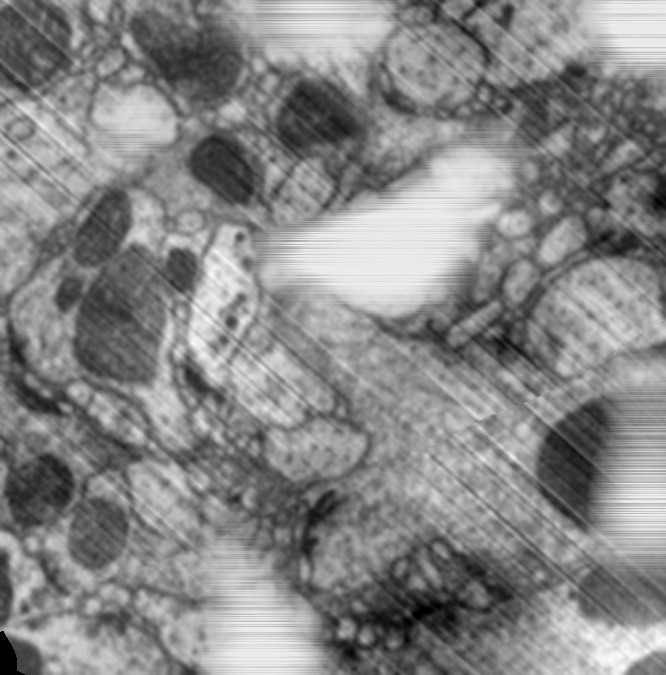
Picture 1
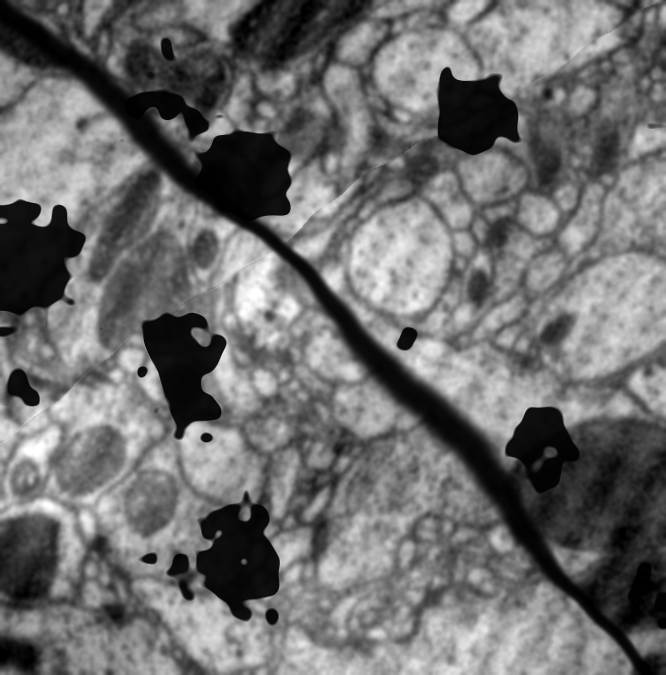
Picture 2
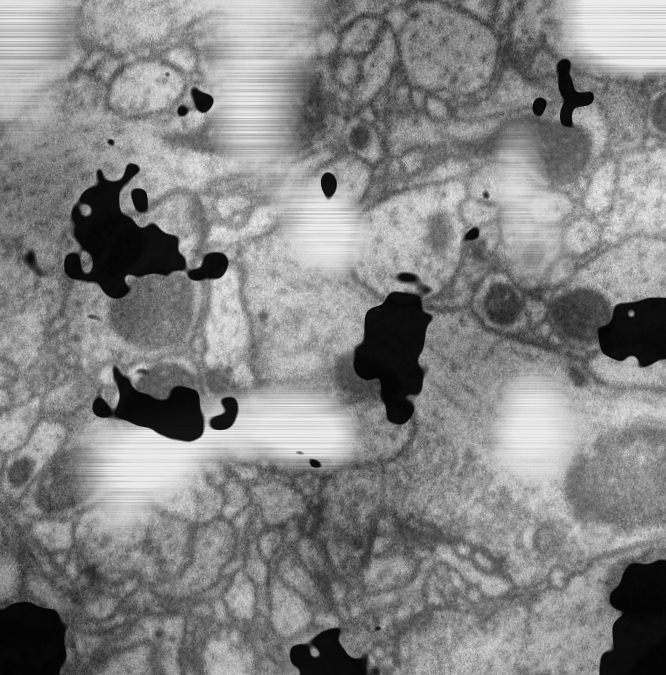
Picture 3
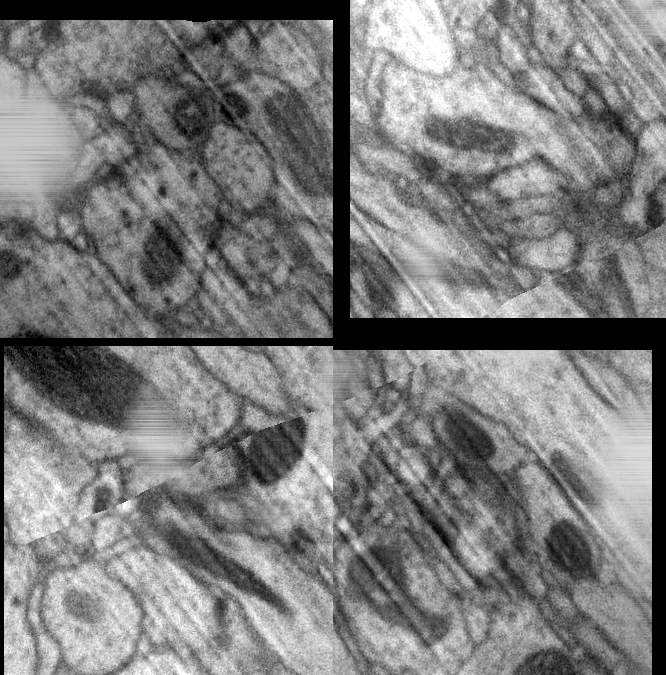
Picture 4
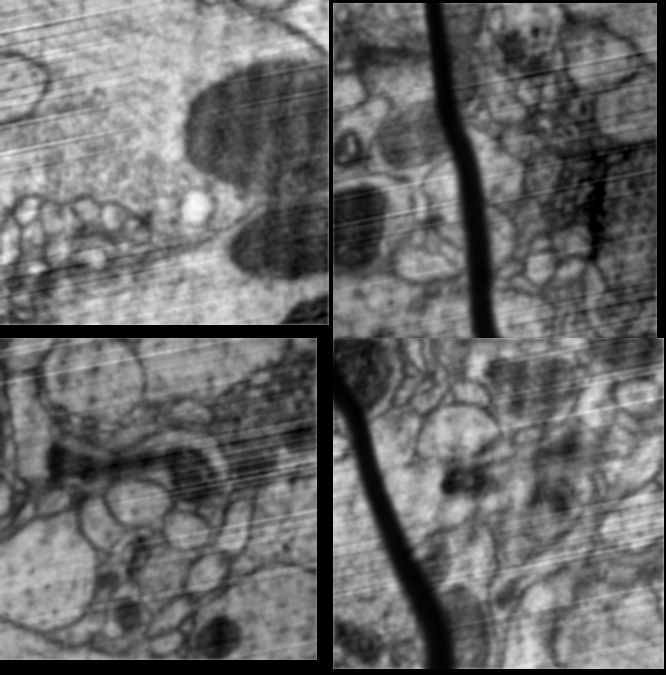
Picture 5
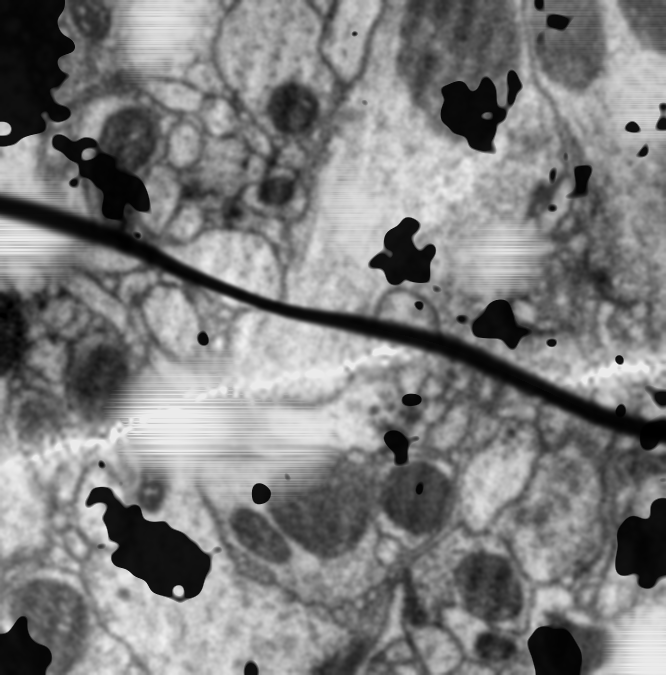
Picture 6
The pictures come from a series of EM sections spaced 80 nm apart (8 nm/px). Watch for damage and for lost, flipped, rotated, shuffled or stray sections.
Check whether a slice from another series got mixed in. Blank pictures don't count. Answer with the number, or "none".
4

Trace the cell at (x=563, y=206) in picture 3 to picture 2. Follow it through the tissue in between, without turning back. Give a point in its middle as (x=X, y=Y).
(x=537, y=213)

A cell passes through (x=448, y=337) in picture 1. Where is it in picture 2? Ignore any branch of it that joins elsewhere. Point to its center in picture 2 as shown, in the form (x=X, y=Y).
(x=513, y=310)

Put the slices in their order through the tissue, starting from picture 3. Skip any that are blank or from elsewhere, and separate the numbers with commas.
3, 6, 5, 2, 1

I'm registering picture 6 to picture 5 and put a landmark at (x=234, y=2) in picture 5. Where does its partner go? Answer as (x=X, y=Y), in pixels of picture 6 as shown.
(x=330, y=111)

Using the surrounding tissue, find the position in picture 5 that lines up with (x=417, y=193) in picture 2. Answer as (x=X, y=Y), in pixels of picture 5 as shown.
(x=60, y=514)

